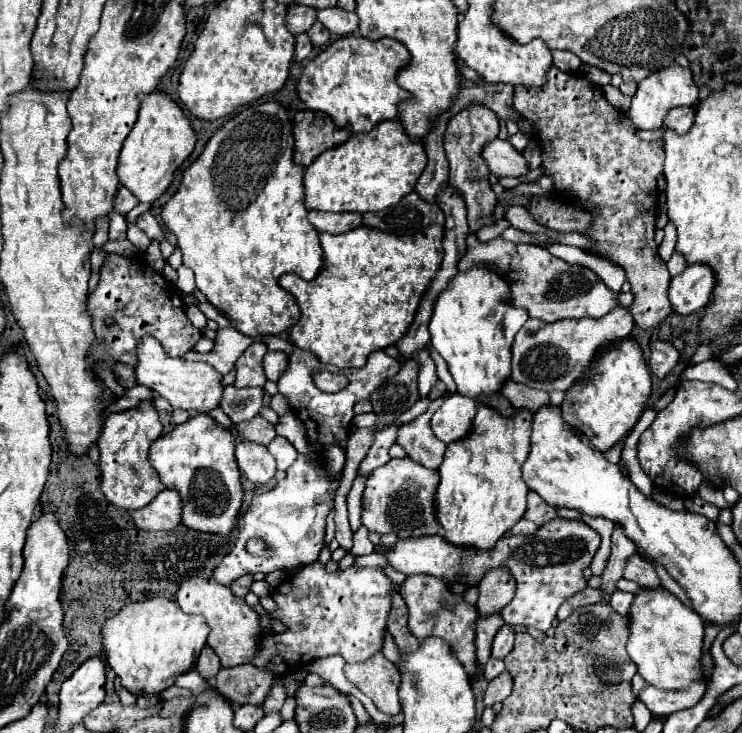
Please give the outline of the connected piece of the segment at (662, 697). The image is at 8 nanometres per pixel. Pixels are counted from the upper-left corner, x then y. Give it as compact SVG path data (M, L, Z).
M705 681L689 685L683 691L661 691L647 685L645 689L639 691L639 701L643 701L653 715L671 715L675 711L693 707L703 697L703 691Z

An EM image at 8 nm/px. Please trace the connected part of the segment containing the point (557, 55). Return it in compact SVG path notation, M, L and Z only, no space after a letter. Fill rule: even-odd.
M551 50L553 64L561 71L567 73L578 71L581 66L581 60L573 53L567 50Z

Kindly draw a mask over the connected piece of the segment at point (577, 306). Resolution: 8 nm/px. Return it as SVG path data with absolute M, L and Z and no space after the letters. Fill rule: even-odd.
M475 234L467 237L467 251L459 261L459 271L465 271L475 265L493 263L499 267L501 273L507 273L507 281L511 281L513 305L523 307L529 311L529 317L541 321L559 321L559 319L579 319L579 317L603 317L611 309L621 307L617 301L617 293L611 291L593 271L581 265L569 265L559 257L553 257L547 249L539 245L523 245L503 241L501 237L481 243Z

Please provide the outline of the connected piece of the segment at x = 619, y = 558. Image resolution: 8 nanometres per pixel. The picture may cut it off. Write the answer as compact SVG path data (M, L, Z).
M615 525L615 531L613 531L613 537L611 537L611 557L609 557L609 563L601 575L603 579L603 585L601 589L605 589L607 597L605 601L609 601L611 593L615 591L615 585L619 579L623 579L623 571L625 571L625 565L629 561L629 557L637 551L635 543L623 533L623 527L621 525Z

